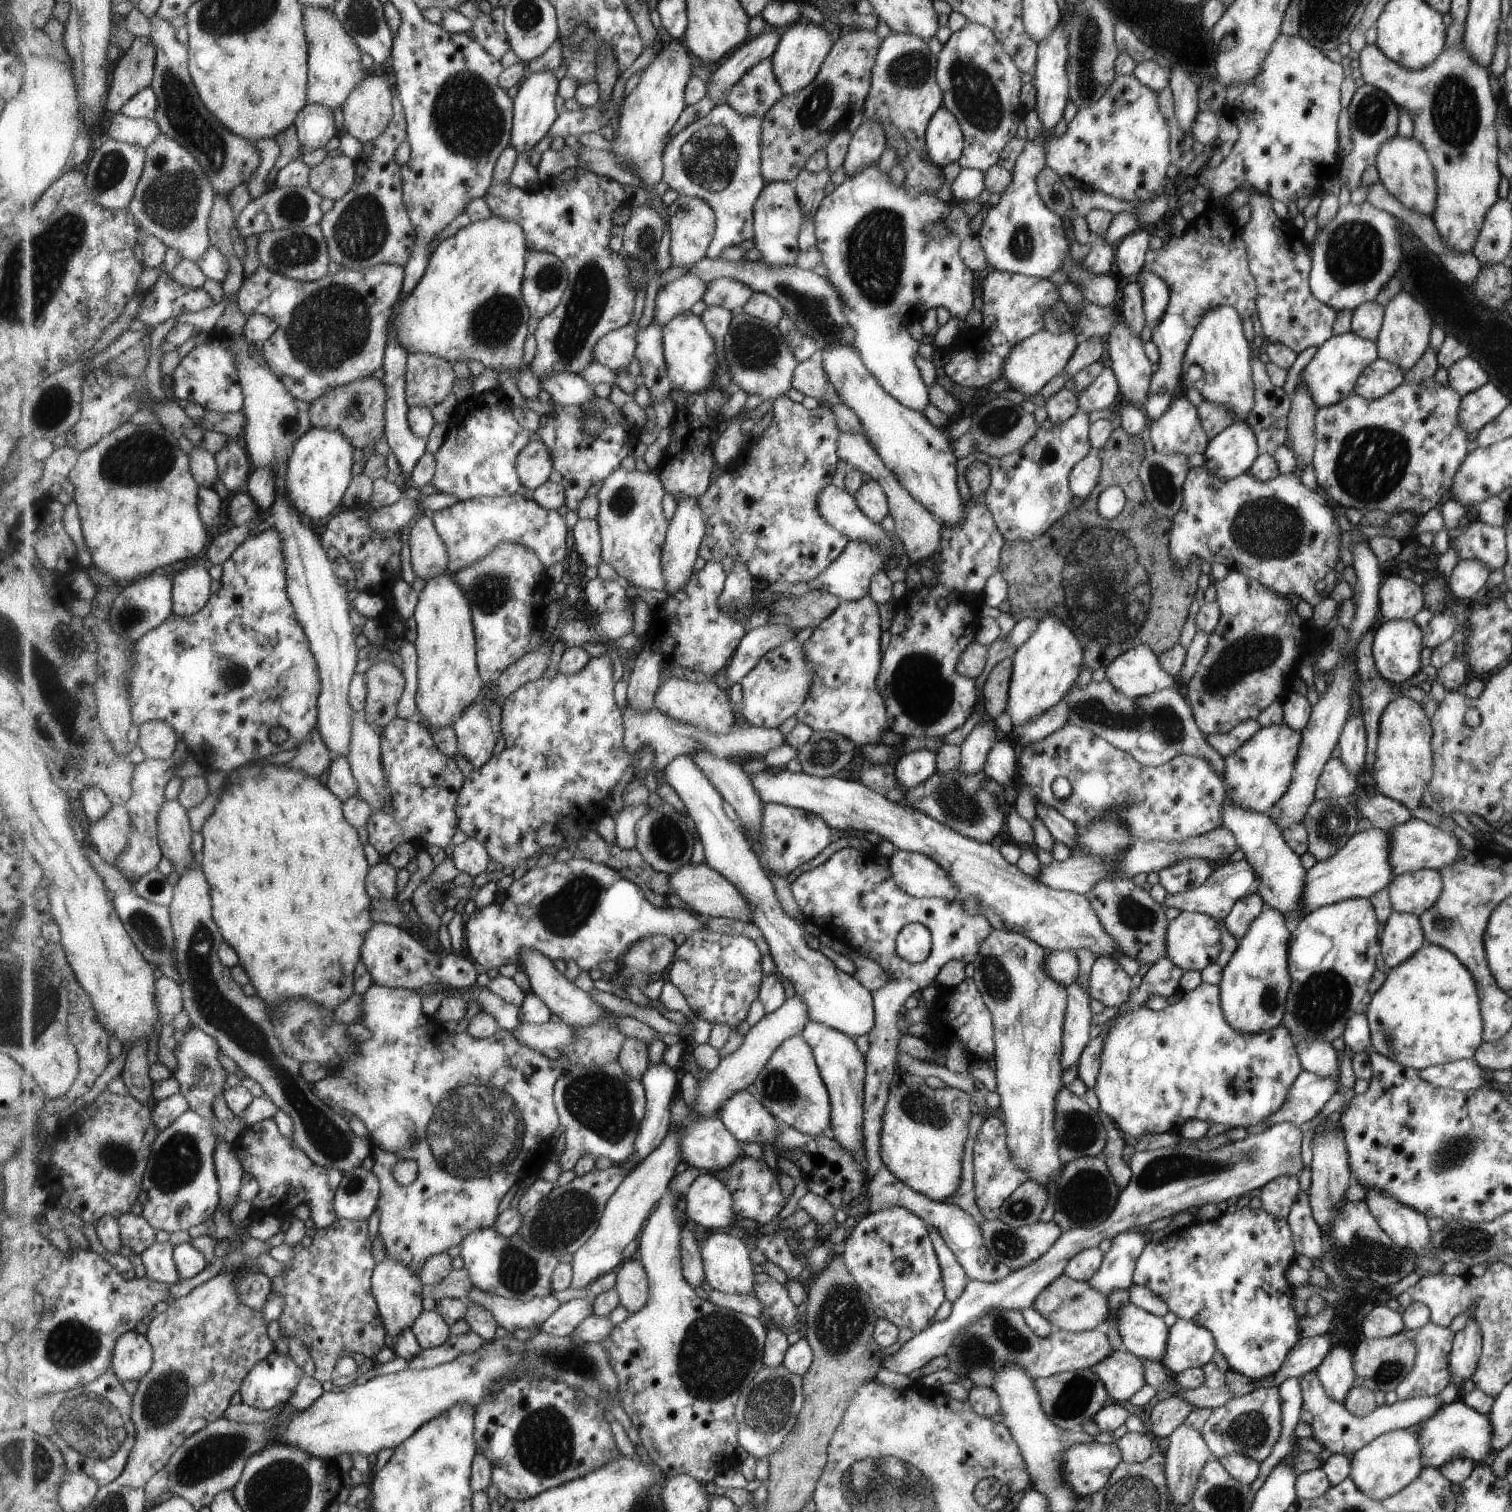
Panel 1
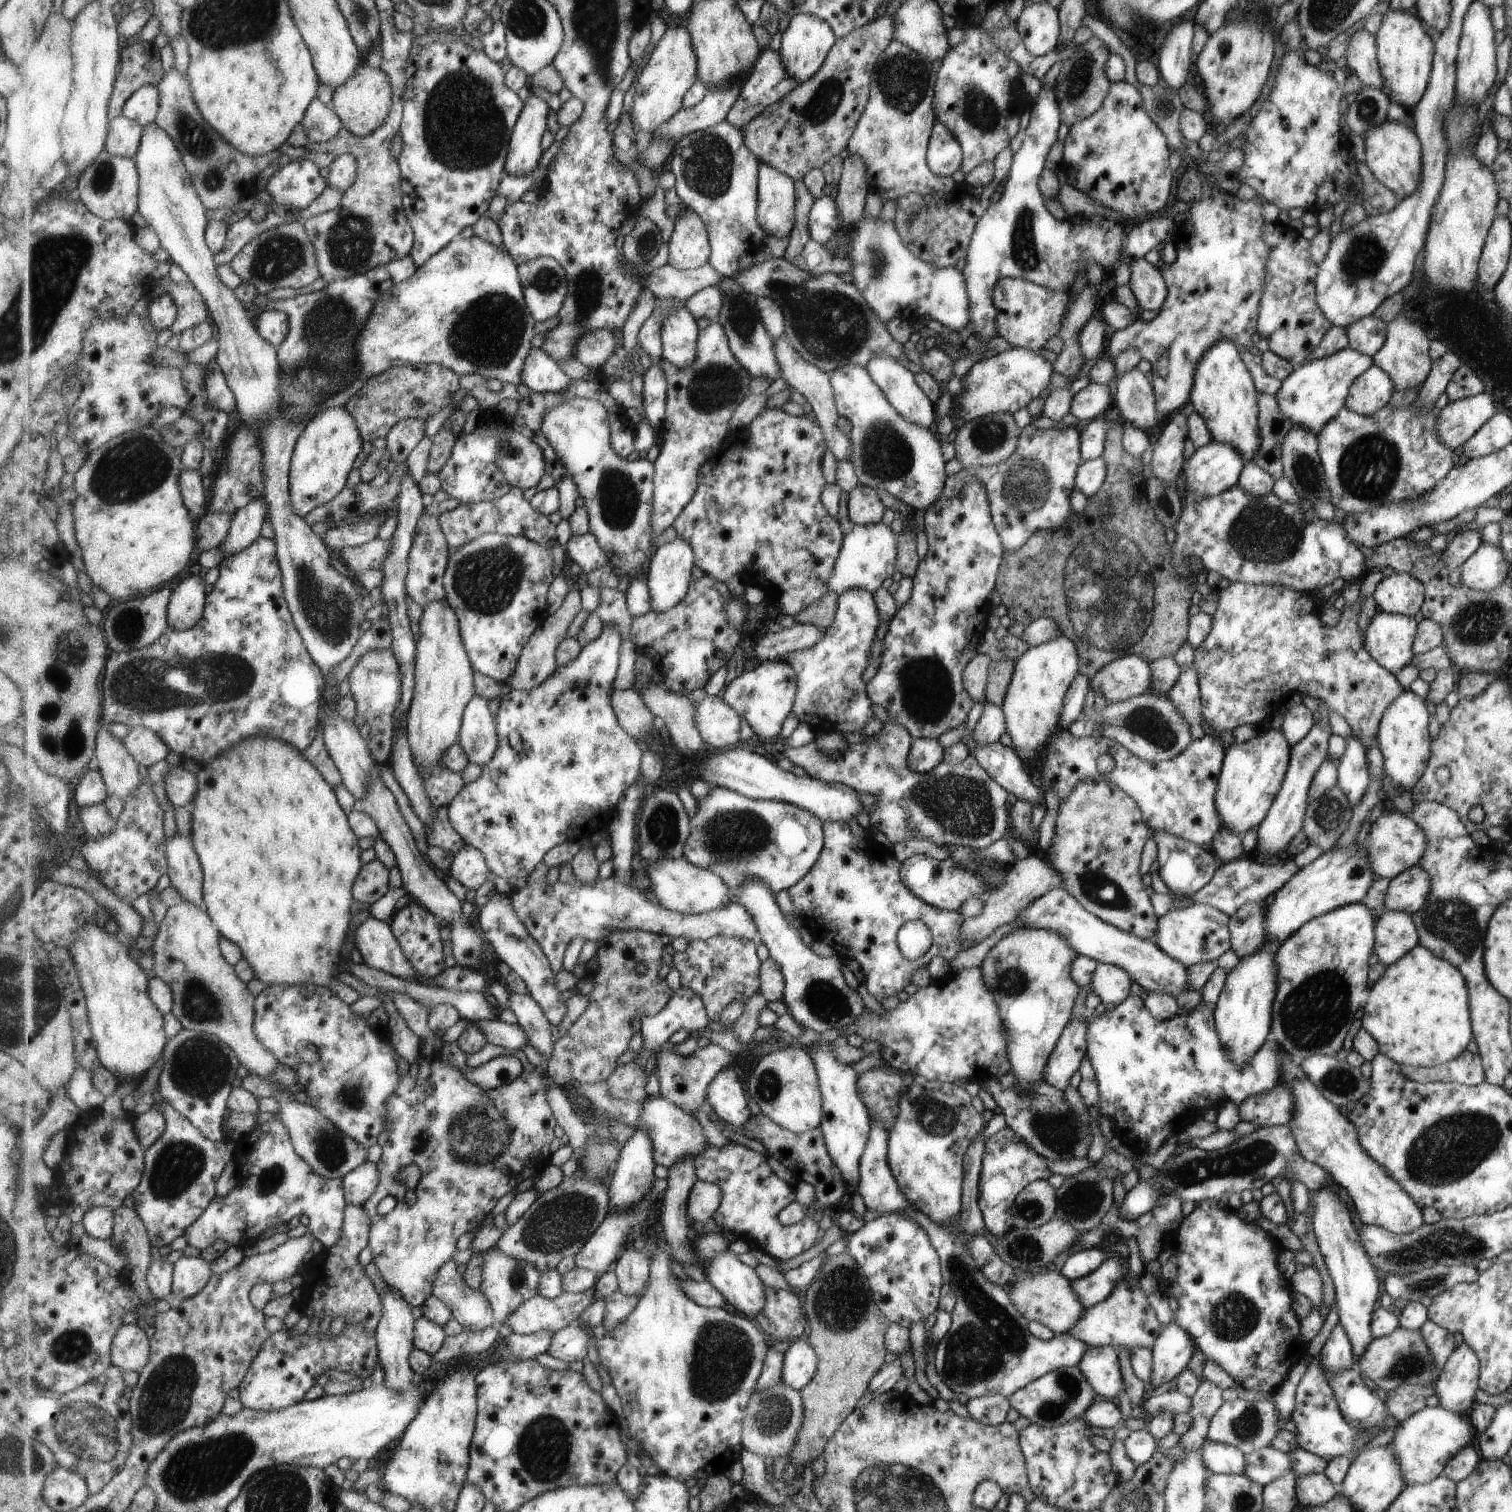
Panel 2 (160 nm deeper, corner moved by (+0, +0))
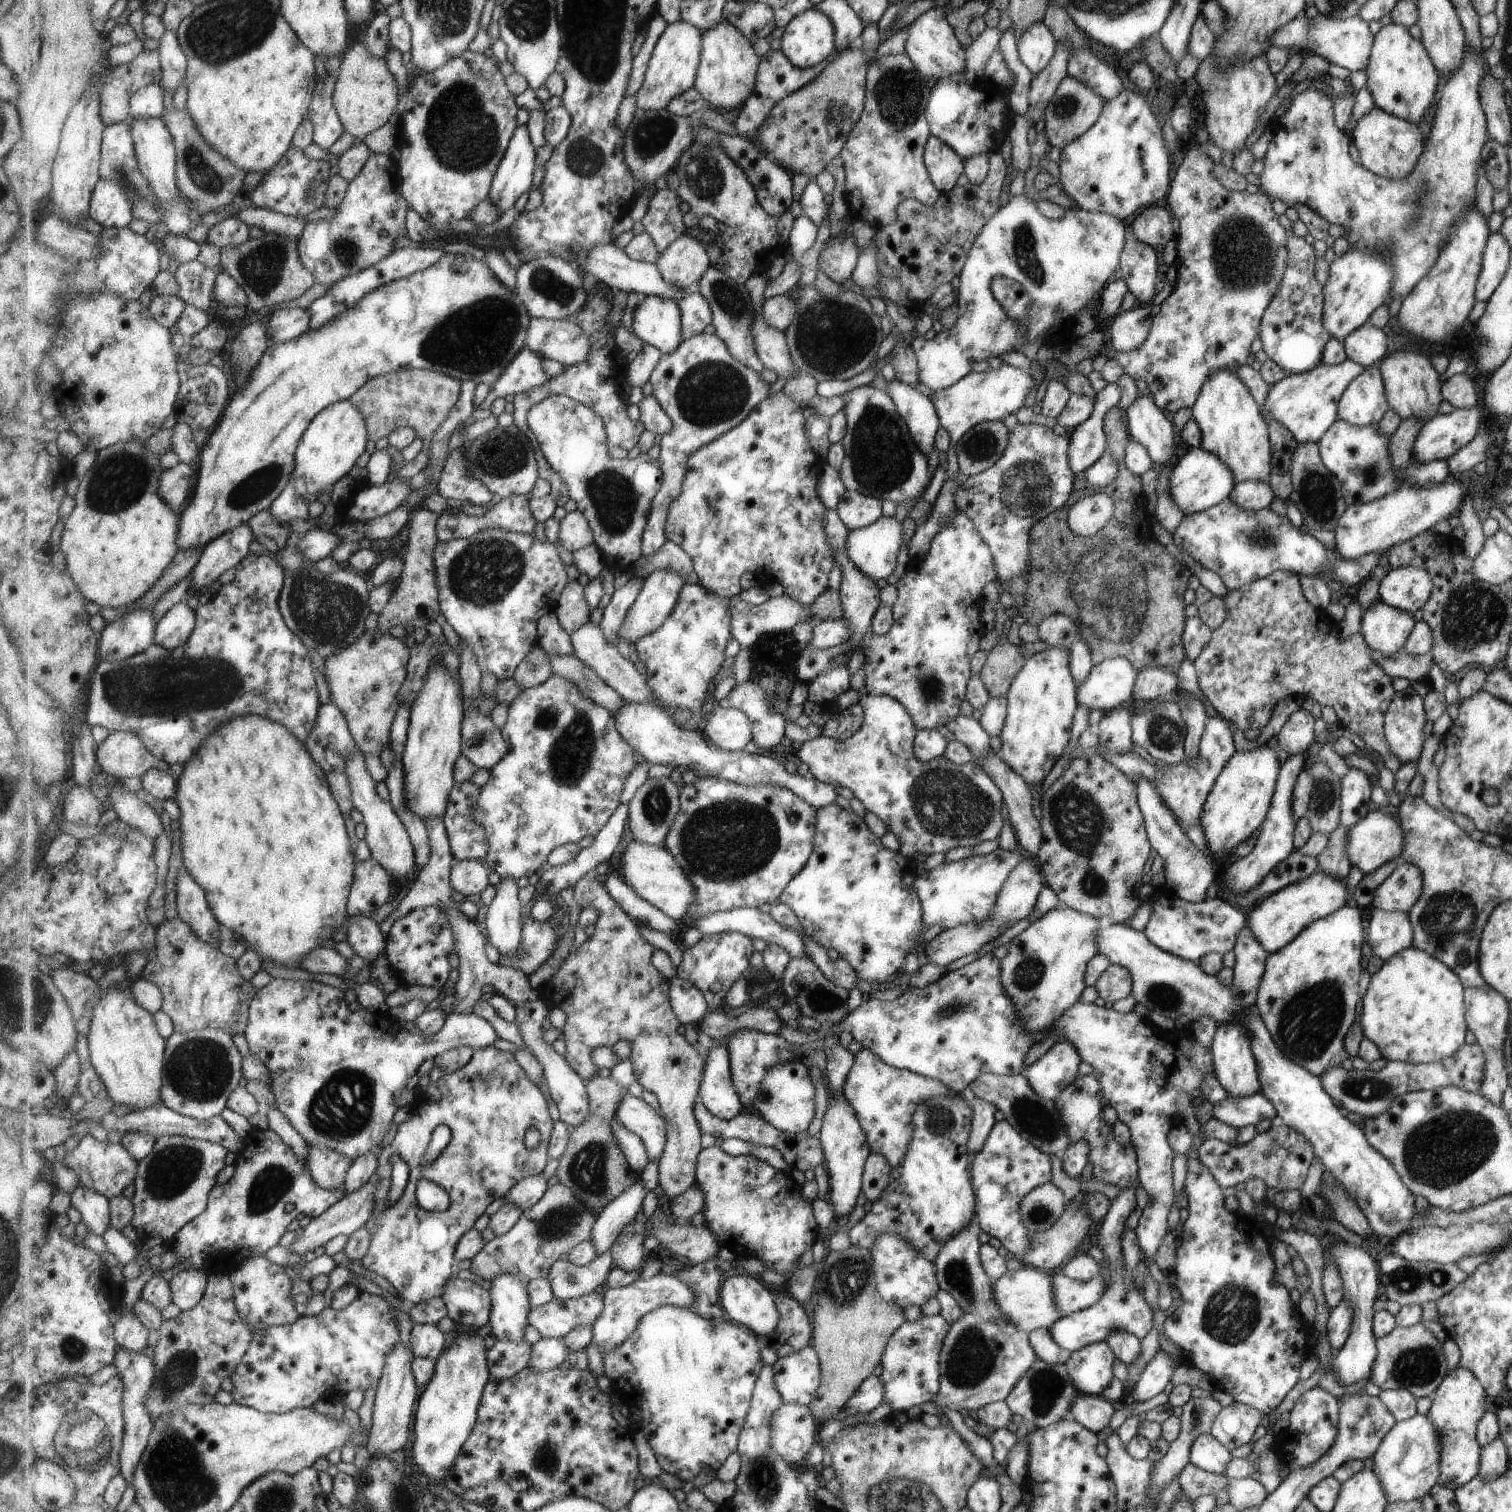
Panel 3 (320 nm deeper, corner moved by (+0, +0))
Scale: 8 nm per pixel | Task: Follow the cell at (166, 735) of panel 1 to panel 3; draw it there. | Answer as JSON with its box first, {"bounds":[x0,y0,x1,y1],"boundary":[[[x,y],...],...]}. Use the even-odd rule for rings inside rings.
{"bounds":[98,731,160,778],"boundary":[[[113,731],[103,744],[98,744],[98,758],[101,771],[121,778],[143,777],[160,764],[157,756],[143,742],[142,736],[130,731]]]}

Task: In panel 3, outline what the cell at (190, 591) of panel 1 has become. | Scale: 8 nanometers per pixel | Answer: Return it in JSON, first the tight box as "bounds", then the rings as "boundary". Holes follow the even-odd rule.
{"bounds":[154,597,197,648],"boundary":[[[186,597],[173,605],[160,619],[154,644],[163,648],[179,648],[194,634],[197,627],[196,609],[191,610]]]}

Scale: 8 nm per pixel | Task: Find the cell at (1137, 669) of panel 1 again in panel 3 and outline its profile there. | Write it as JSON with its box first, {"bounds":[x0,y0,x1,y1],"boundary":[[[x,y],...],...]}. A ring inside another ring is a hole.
{"bounds":[1078,658,1138,712],"boundary":[[[1111,658],[1093,665],[1086,680],[1079,684],[1078,702],[1089,711],[1107,712],[1131,701],[1138,670],[1127,658]]]}

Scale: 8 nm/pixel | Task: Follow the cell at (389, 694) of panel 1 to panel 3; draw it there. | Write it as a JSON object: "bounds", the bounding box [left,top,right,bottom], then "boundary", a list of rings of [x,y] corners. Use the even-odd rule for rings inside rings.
{"bounds":[326,628,412,755],"boundary":[[[378,628],[365,632],[355,645],[326,658],[326,682],[332,703],[339,706],[350,723],[358,748],[367,754],[381,755],[391,745],[391,730],[400,708],[399,692],[408,676],[412,656],[409,644]]]}

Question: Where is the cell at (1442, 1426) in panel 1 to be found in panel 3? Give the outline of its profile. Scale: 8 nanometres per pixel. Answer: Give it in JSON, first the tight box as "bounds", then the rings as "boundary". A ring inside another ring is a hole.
{"bounds":[1372,1413,1441,1504],"boundary":[[[1416,1413],[1409,1419],[1397,1421],[1377,1446],[1372,1459],[1372,1470],[1382,1480],[1383,1490],[1390,1499],[1388,1504],[1421,1498],[1429,1493],[1439,1477],[1441,1452],[1438,1428],[1427,1414]]]}

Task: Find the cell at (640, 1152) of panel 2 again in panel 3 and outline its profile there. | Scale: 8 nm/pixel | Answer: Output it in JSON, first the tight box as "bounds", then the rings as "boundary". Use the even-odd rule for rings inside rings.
{"bounds":[590,1172,649,1255],"boundary":[[[641,1172],[637,1175],[635,1184],[631,1184],[623,1194],[615,1200],[611,1200],[598,1214],[598,1221],[595,1222],[594,1233],[590,1240],[595,1242],[595,1248],[599,1255],[611,1251],[611,1246],[616,1244],[623,1228],[635,1222],[635,1216],[643,1208],[645,1198],[649,1190],[643,1185],[640,1178]]]}

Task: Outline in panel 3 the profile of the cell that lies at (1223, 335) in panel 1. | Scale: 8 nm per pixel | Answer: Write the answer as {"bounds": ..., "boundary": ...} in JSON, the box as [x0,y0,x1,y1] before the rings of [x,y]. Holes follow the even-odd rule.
{"bounds":[1190,370,1273,483],"boundary":[[[1215,370],[1207,378],[1197,401],[1190,408],[1191,419],[1197,424],[1201,434],[1201,450],[1217,454],[1234,472],[1235,483],[1243,480],[1267,482],[1273,469],[1269,428],[1257,400],[1235,370]]]}

